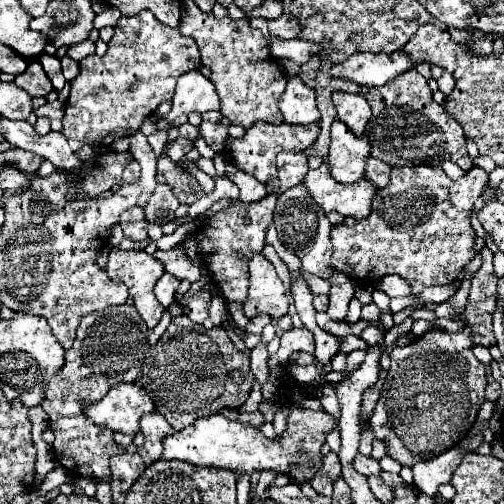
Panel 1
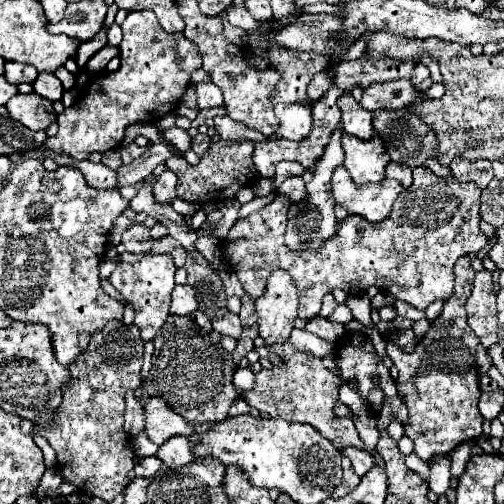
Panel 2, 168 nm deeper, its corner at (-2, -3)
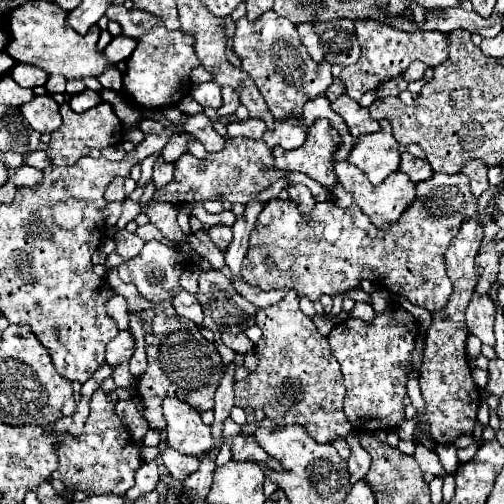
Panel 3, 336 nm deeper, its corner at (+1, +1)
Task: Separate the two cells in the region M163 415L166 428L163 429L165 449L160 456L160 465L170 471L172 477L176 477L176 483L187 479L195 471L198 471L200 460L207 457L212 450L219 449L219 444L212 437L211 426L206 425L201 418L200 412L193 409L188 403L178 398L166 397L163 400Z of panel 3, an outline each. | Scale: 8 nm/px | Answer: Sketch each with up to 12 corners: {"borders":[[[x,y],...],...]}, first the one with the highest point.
{"borders":[[[166,397],[166,446],[198,460],[219,449],[200,412]],[[166,446],[160,465],[176,483],[198,471],[200,460]]]}

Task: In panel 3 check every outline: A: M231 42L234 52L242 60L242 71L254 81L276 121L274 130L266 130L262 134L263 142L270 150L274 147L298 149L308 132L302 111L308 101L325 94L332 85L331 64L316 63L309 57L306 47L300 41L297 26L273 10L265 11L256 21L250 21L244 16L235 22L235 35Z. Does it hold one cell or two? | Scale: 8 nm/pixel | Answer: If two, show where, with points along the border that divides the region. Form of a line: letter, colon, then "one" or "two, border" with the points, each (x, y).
A: two, border (302, 118), (298, 119), (289, 115), (284, 120), (276, 121)

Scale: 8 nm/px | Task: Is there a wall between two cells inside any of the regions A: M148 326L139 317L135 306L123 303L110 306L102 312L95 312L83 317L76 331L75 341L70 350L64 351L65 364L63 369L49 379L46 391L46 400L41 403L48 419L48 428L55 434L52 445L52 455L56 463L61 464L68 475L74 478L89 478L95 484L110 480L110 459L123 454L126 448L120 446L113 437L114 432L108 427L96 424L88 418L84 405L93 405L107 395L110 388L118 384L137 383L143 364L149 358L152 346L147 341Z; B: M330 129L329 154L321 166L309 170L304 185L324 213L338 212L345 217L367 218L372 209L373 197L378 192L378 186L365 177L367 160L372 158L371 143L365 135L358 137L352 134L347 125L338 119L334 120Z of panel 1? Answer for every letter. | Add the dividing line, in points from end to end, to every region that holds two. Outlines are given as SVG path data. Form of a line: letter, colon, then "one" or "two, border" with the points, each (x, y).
A: one
B: two, border (325, 160), (330, 170), (330, 175), (334, 179), (345, 183), (352, 183), (364, 177)

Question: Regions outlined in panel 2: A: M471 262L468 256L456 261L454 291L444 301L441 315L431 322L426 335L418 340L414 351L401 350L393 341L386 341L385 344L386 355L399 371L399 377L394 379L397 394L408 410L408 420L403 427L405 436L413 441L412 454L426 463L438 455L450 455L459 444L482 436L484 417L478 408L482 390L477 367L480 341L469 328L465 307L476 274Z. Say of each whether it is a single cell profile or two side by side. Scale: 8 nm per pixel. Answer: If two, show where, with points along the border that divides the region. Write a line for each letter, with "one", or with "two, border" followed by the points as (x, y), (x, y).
A: one

